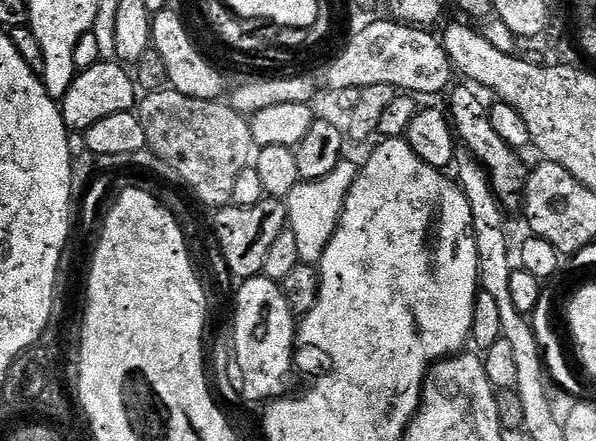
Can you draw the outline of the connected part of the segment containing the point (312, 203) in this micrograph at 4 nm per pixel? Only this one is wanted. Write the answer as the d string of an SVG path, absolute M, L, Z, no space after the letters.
M347 158L340 160L333 174L325 174L325 178L298 183L285 199L287 222L293 237L296 238L297 254L302 263L318 265L325 246L333 238L335 228L339 224L339 215L343 212L343 204L347 201L351 189L353 168L351 172L349 160Z

